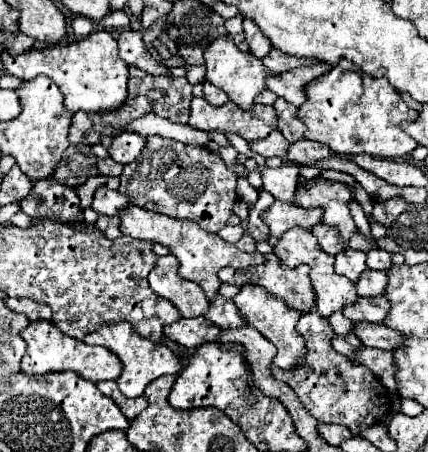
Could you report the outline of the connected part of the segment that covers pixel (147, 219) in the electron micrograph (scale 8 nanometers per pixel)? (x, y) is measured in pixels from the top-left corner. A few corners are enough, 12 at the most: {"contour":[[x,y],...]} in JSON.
{"contour":[[121,210],[125,236],[167,246],[181,278],[217,296],[223,266],[263,264],[193,220]]}

